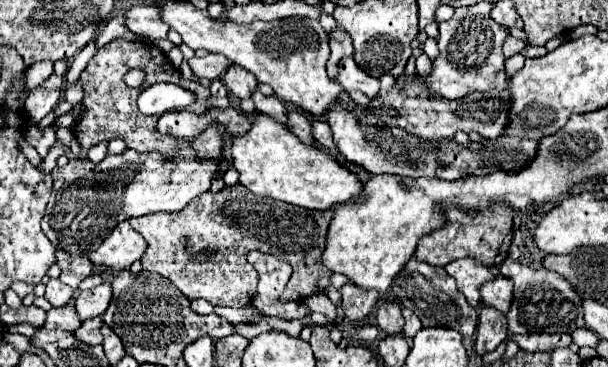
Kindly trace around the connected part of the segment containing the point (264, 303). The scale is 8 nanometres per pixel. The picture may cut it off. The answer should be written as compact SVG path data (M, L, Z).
M250 252L248 262L258 270L258 290L252 300L252 304L264 314L264 316L278 316L284 320L302 320L306 316L306 306L302 302L282 302L280 296L284 292L284 286L292 274L292 268L282 262L276 256L266 256L260 252Z

